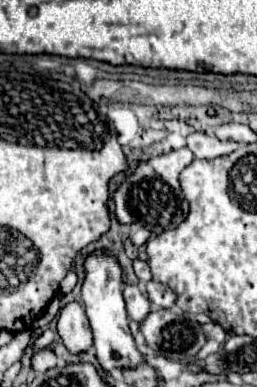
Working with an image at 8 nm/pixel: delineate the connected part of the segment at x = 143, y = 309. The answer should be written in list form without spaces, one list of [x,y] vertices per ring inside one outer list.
[[[125,285],[123,297],[125,297],[125,305],[127,305],[127,315],[133,321],[141,323],[151,311],[151,301],[149,301],[147,293],[141,291],[137,285]]]

